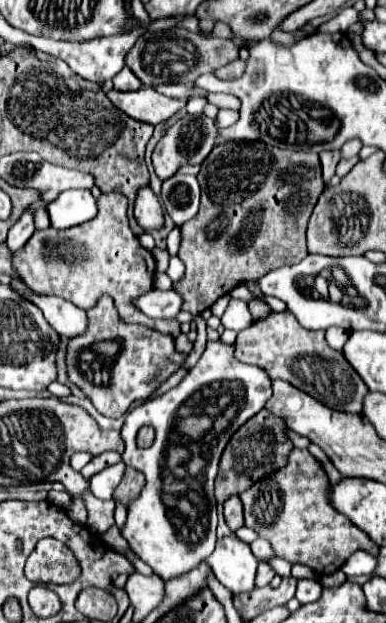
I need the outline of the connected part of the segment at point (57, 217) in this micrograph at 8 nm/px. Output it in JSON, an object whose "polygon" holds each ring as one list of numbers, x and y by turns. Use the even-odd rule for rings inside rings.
{"polygon":[[88,189,62,191,48,207,54,229,68,229,96,217,98,203]]}

